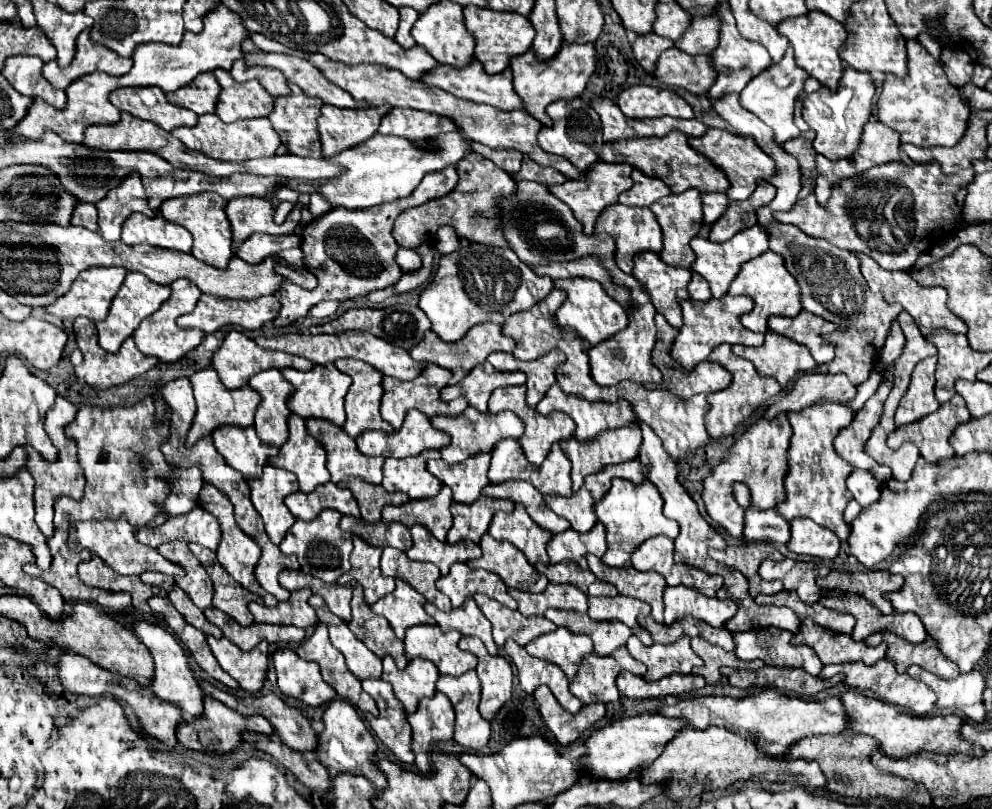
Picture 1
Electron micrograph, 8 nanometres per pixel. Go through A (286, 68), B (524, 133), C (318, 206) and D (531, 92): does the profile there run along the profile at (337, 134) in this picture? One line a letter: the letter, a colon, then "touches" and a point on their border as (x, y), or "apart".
A: touches (344, 107)
B: touches (380, 105)
C: apart
D: apart

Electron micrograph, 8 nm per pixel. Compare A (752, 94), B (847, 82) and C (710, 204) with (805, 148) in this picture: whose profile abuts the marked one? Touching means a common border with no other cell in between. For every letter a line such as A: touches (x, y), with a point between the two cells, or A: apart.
A: touches (790, 139)
B: touches (813, 140)
C: apart

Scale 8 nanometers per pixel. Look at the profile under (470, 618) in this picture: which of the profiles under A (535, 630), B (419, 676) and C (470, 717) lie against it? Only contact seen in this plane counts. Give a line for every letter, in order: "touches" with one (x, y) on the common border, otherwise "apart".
A: touches (488, 620)
B: apart
C: apart

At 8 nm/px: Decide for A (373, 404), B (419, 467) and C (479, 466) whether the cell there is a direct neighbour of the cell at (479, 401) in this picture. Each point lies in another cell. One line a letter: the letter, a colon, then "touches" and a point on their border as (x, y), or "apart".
A: apart
B: apart
C: apart

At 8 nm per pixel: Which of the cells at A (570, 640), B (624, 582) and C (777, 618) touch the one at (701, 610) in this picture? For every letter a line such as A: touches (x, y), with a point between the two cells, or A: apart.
A: apart
B: touches (663, 604)
C: touches (733, 616)

